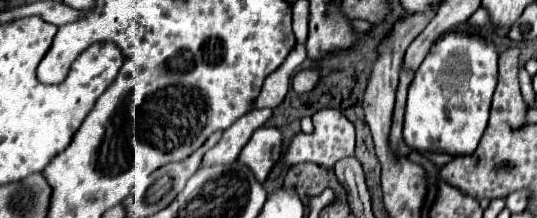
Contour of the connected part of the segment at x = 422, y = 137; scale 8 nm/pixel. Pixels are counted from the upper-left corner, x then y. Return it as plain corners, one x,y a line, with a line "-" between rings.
451,31
439,37
431,51
427,53
421,67
415,71
415,77
409,85
405,121
403,121
403,139
405,143
419,153
451,153
451,155
471,155
487,127
491,97
497,85
497,51
495,45
478,34

